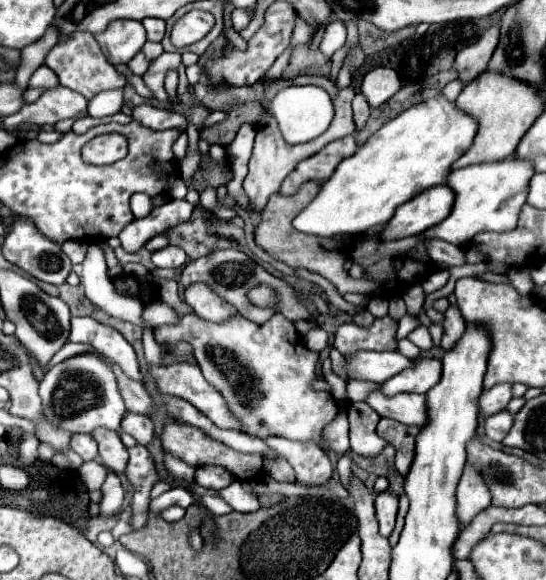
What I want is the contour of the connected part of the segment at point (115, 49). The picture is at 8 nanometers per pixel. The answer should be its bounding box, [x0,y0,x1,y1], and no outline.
[95,21,145,65]

